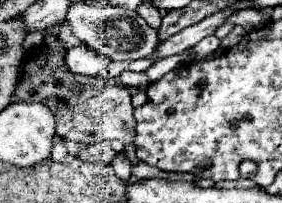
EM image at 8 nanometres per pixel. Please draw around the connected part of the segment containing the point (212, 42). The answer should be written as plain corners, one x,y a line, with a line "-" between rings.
211,35
211,37
203,39
203,41
199,41
199,43
197,43
197,47
193,47
195,61
203,61
207,55
215,53
215,49
219,47
219,43
221,43
221,41
219,41
215,35

